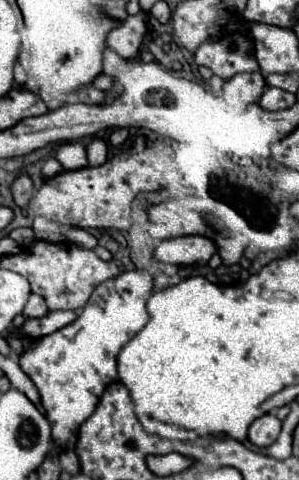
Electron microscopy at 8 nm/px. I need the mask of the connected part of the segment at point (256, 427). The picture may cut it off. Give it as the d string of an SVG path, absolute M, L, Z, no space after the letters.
M263 415L253 421L249 427L249 441L257 447L267 447L271 445L281 431L281 421L275 415Z

